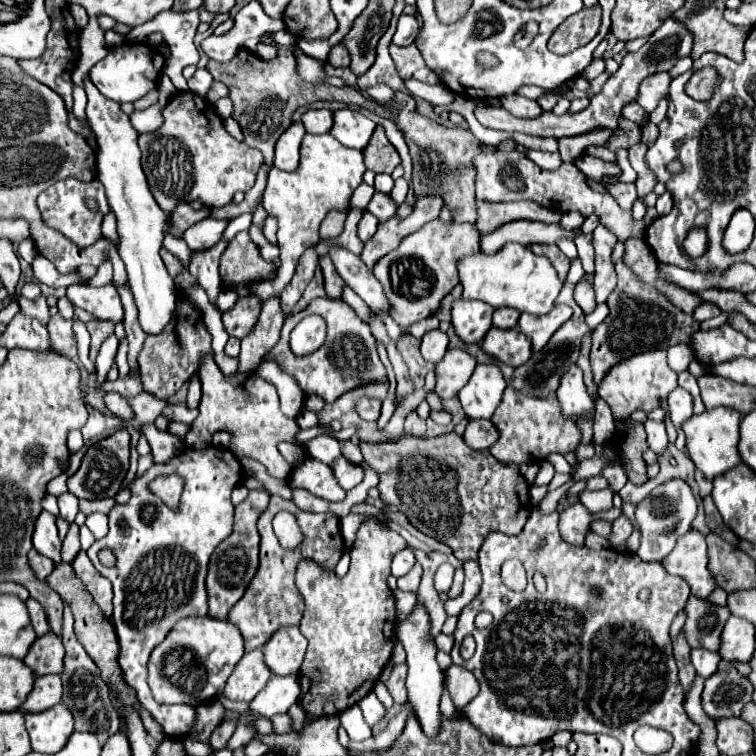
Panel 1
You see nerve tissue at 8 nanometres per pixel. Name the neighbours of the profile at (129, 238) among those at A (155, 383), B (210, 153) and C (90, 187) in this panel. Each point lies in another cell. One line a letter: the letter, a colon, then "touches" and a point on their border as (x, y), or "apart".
A: touches (171, 320)
B: touches (145, 177)
C: touches (105, 193)

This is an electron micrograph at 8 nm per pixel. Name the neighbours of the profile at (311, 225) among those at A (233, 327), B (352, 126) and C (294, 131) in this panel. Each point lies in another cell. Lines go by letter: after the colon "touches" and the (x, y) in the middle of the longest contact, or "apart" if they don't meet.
A: touches (256, 294)
B: touches (342, 143)
C: touches (298, 159)

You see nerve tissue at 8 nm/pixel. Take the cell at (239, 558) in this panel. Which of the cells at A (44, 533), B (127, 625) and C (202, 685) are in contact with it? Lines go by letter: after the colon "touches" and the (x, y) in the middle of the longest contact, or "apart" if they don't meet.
A: apart
B: touches (210, 557)
C: touches (217, 618)

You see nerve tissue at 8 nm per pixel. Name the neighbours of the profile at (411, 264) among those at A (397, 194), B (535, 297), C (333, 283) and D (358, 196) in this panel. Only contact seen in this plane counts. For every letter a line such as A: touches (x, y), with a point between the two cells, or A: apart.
A: apart
B: touches (463, 258)
C: apart
D: apart

